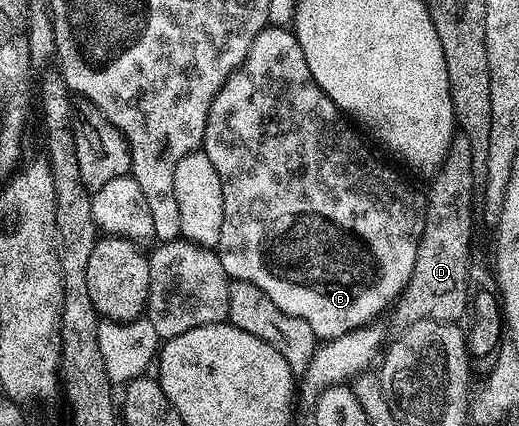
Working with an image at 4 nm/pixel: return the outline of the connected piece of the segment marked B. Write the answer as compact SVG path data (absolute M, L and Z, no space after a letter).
M268 27L255 36L245 59L233 70L213 99L201 146L202 152L209 155L209 163L217 167L217 175L221 175L225 207L225 215L221 219L221 239L217 246L221 267L225 267L228 278L261 287L261 291L265 291L265 295L269 295L269 299L273 299L281 311L297 315L297 319L305 319L319 339L340 337L374 322L378 318L375 316L399 297L413 275L413 263L417 263L417 247L421 243L427 214L424 194L410 189L389 166L382 165L367 150L366 143L347 126L346 120L348 118L321 91L321 87L317 87L313 75L309 75L305 51L301 51L301 43L297 43L294 32L285 27Z

